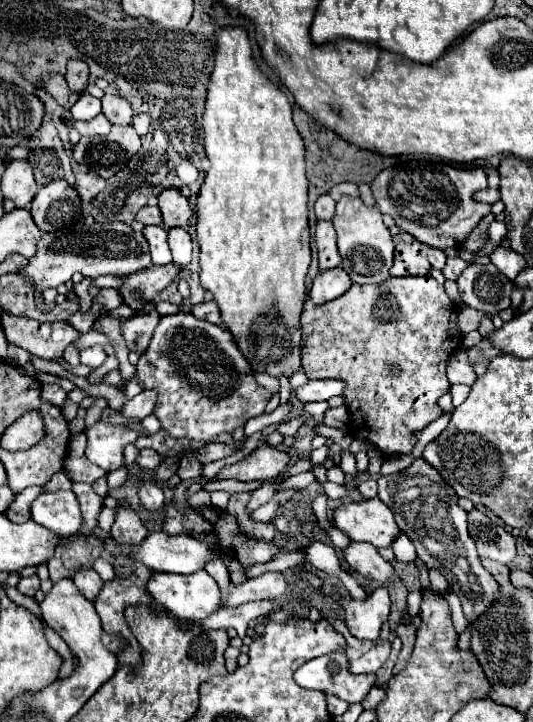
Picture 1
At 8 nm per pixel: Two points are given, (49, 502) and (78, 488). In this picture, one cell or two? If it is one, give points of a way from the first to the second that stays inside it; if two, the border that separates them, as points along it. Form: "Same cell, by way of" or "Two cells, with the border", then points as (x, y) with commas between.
Two cells, with the border (72, 490), (73, 493), (77, 496), (78, 502), (80, 503), (80, 512), (82, 517), (81, 530), (78, 532), (78, 534)

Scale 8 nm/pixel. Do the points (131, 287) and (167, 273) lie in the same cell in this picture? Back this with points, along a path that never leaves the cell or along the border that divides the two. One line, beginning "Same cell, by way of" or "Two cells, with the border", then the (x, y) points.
Same cell, by way of (148, 282)

